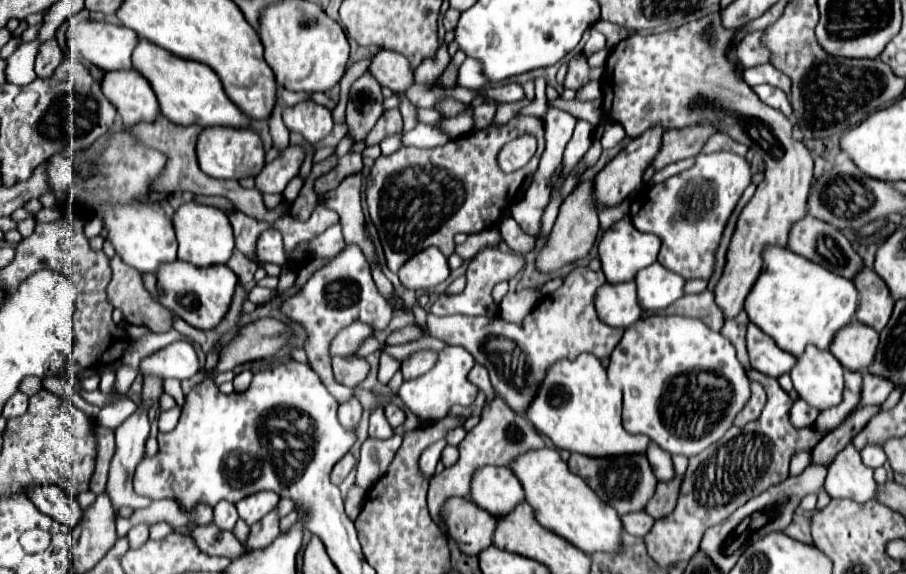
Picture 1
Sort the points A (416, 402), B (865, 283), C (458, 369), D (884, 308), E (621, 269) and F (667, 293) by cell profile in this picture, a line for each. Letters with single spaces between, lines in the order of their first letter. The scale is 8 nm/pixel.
A C
B D
E
F

